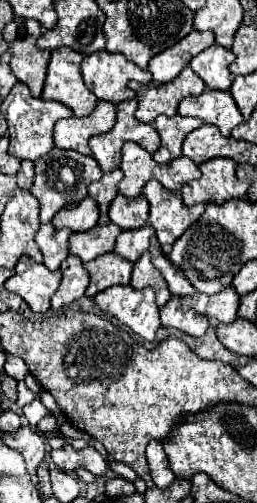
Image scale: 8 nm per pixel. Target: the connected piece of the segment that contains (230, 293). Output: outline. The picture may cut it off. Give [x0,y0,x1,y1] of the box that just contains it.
[194,286,238,324]

